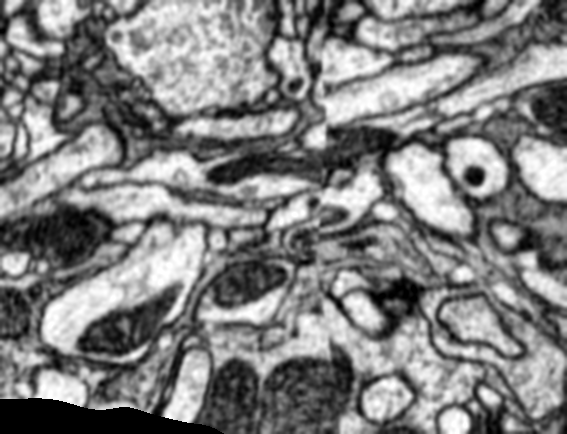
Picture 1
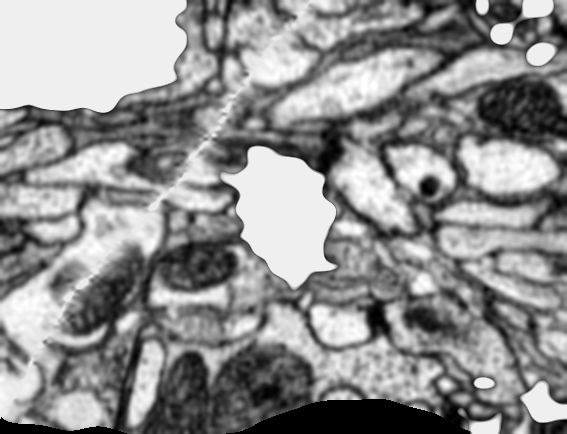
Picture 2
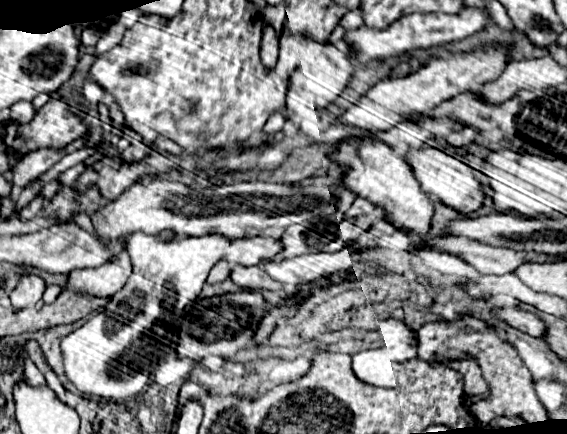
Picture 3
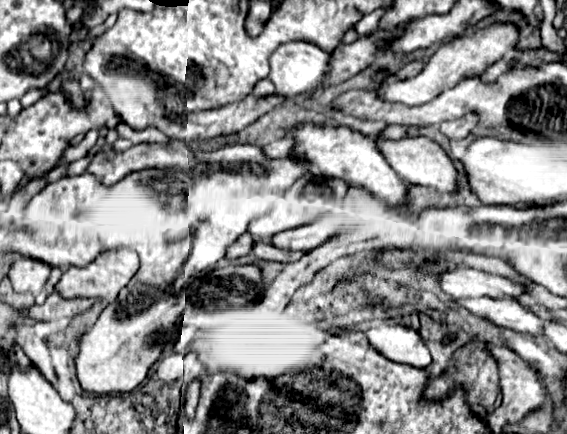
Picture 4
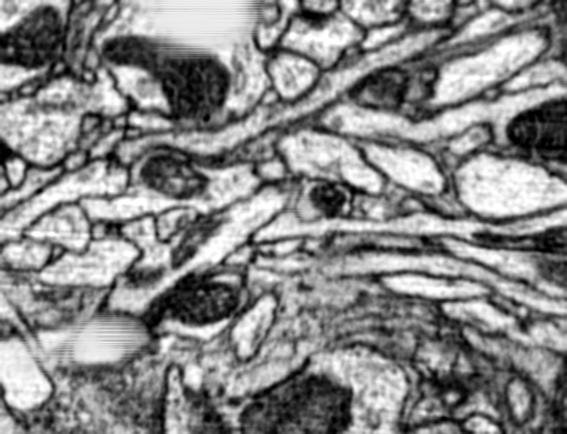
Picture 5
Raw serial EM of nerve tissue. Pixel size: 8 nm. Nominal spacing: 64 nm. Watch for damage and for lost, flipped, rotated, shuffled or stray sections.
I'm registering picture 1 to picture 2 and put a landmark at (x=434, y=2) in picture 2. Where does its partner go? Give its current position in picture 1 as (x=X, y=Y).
(x=499, y=4)

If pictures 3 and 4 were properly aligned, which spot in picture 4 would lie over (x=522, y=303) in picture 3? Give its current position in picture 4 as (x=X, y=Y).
(x=537, y=305)

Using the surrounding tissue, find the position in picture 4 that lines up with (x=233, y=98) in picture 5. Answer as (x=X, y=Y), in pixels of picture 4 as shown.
(x=221, y=86)

